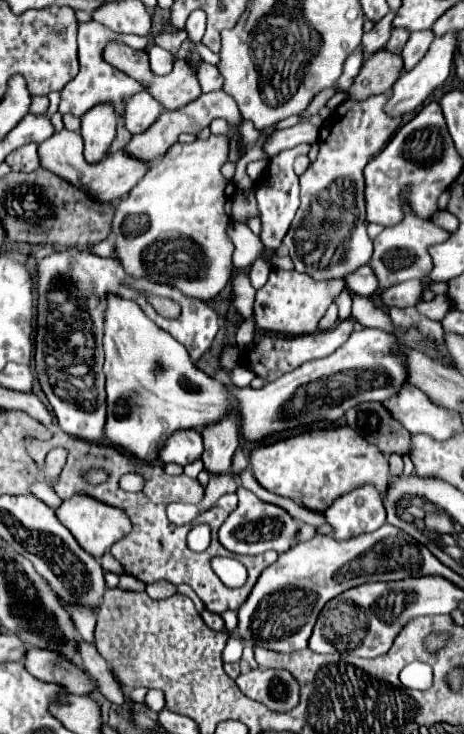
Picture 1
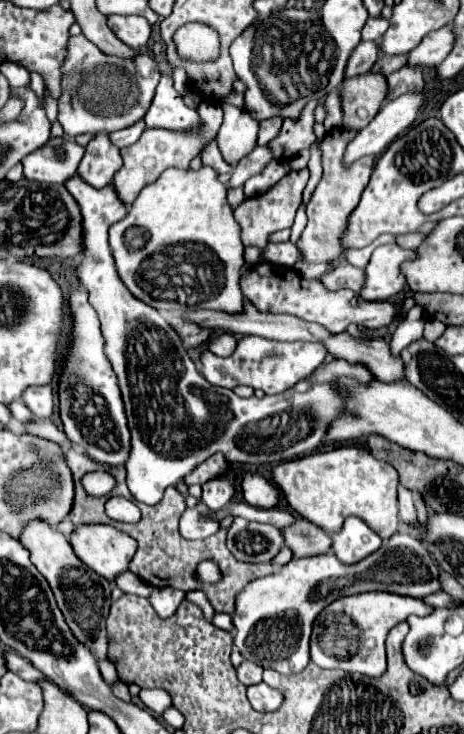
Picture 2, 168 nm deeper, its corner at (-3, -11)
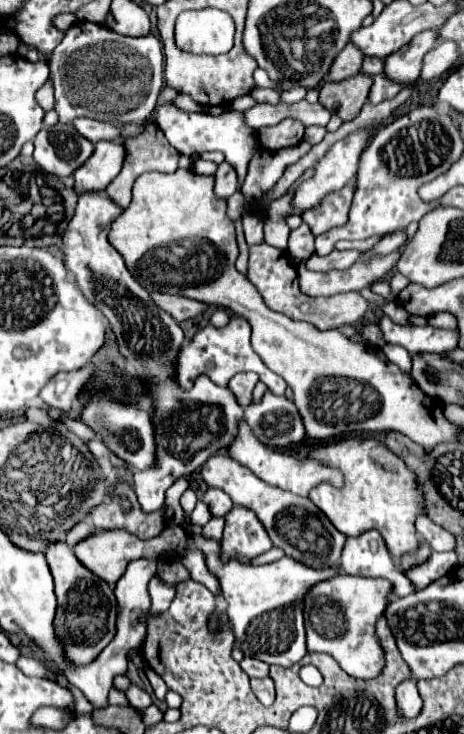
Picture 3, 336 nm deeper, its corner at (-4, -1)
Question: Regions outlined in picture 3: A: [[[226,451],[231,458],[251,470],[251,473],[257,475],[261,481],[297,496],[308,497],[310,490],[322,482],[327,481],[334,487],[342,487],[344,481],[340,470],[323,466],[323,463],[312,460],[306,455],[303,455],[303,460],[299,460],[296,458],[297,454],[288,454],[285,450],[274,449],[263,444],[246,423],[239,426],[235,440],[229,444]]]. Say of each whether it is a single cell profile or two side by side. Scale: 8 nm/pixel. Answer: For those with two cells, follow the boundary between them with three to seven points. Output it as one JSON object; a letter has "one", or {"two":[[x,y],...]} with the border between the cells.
{"A":"one"}

